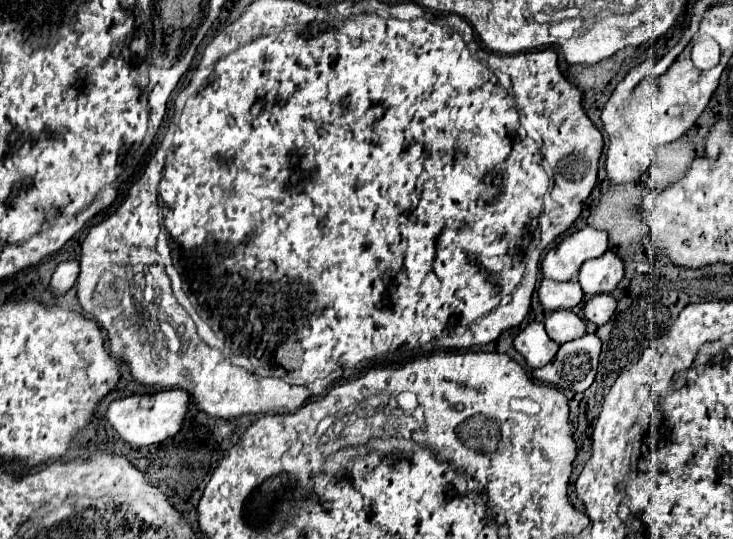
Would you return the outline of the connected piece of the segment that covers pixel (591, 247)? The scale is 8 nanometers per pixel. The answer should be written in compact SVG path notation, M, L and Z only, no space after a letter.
M585 226L583 230L565 236L557 246L553 246L543 264L541 272L545 278L555 282L567 282L577 276L579 266L585 260L599 258L607 250L607 234Z

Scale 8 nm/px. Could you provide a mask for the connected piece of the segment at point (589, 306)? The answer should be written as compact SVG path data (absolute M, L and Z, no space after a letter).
M597 294L597 296L593 296L585 302L583 314L585 314L587 322L593 322L593 324L601 326L601 324L611 320L615 308L617 308L617 302L611 294Z

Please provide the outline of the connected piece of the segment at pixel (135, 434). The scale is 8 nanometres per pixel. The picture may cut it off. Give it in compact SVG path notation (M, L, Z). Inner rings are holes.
M173 388L173 390L161 390L155 394L135 394L127 398L119 398L111 402L109 406L109 424L117 430L117 434L133 444L133 446L149 446L149 444L159 444L169 436L175 436L189 410L189 394L185 390Z

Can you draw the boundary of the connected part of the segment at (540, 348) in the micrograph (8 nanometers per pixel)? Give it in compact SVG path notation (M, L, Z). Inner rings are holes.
M529 322L527 328L517 334L515 350L525 358L525 364L535 370L549 364L555 358L559 346L547 336L541 322Z

